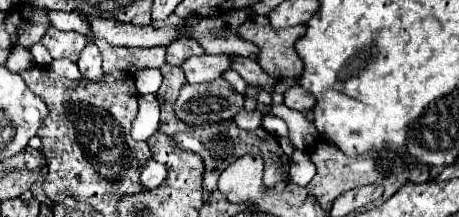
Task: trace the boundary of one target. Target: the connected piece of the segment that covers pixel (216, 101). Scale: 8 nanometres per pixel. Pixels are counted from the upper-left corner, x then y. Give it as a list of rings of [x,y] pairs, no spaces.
[[[226,79],[202,85],[186,83],[176,101],[176,117],[190,125],[204,121],[214,123],[234,119],[242,105],[244,97]]]

